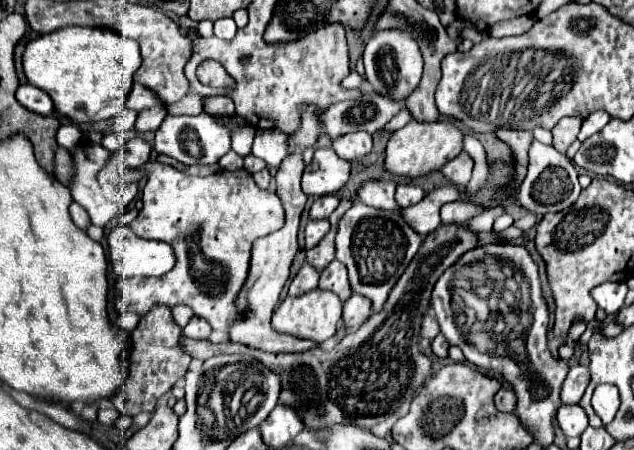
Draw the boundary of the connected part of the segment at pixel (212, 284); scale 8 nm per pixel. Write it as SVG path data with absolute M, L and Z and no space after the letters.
M149 162L147 172L149 176L143 188L143 208L139 216L131 222L131 230L139 238L163 240L171 244L171 248L175 250L176 263L165 276L147 278L146 276L131 276L131 278L119 276L113 268L113 274L117 276L113 289L116 295L113 301L114 308L118 314L137 312L139 316L143 316L149 312L153 304L167 304L169 308L177 304L189 304L197 316L205 318L211 324L213 328L211 342L225 342L229 322L239 318L239 310L235 308L235 296L239 292L239 286L243 286L243 280L247 278L251 244L257 238L283 228L285 224L283 204L273 190L259 188L247 170L235 170L235 172L223 170L223 172L215 172L211 176L199 178L199 176L189 176L185 172L179 172L167 164Z

